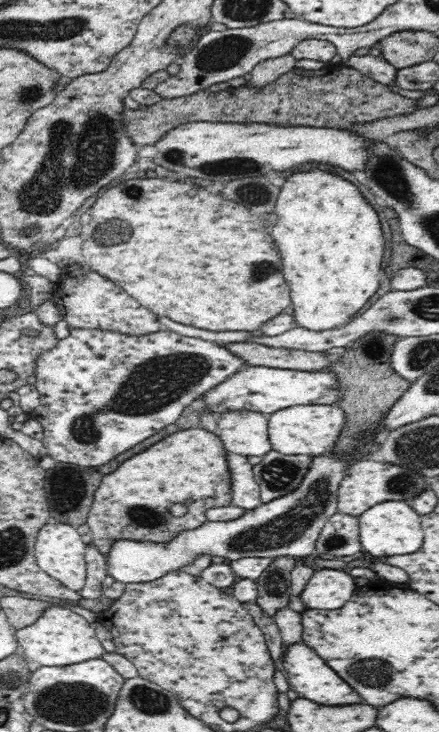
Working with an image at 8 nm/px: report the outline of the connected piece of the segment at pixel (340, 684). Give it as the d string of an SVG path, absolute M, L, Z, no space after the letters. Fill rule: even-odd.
M300 642L300 644L288 648L289 651L283 662L284 670L286 670L285 679L290 686L289 688L298 693L298 697L321 706L354 706L354 704L363 703L362 698L355 690L304 643Z

